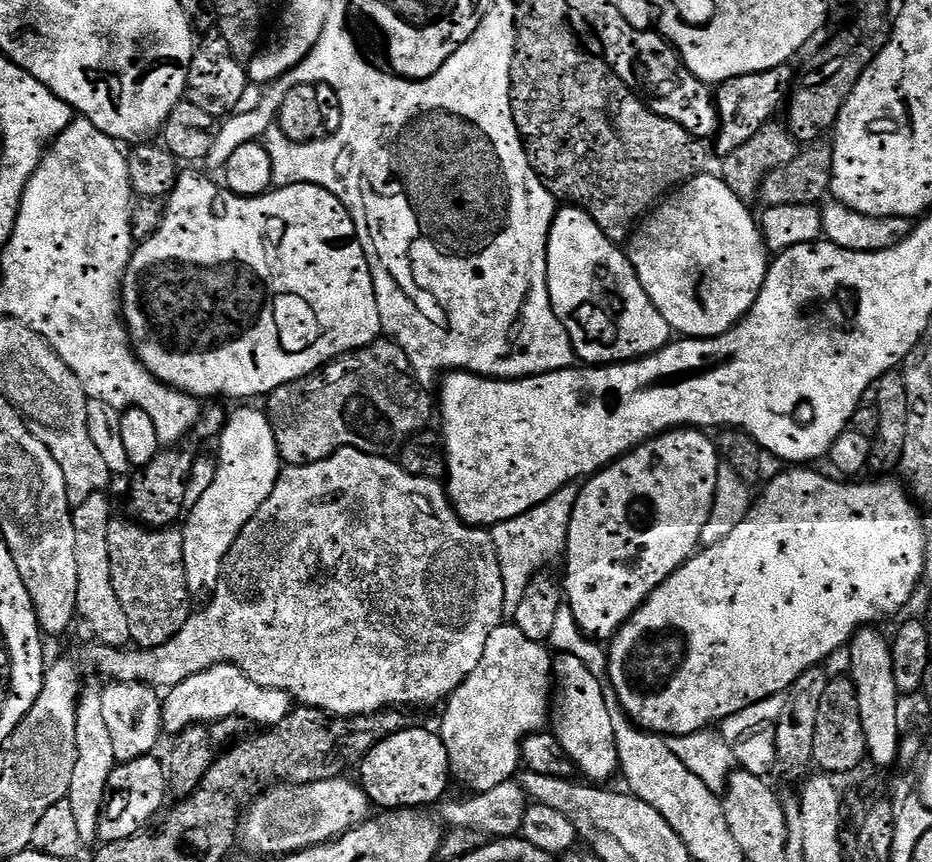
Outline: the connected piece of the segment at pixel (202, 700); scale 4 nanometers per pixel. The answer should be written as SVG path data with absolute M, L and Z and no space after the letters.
M215 664L210 670L194 674L186 678L186 682L167 689L162 700L162 728L165 733L175 734L193 728L195 724L210 726L215 720L231 716L241 716L256 726L271 726L282 722L293 707L294 701L288 693L250 682L246 673L233 664Z

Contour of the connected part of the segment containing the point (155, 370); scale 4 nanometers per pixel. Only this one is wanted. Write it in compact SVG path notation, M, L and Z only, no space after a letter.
M185 171L176 179L174 190L166 197L162 226L158 226L158 230L148 240L135 245L132 260L124 271L120 302L128 339L132 342L136 359L144 363L154 378L204 402L208 402L211 396L240 400L236 402L252 402L255 396L267 397L269 392L278 390L278 386L311 376L347 352L356 352L381 339L378 298L374 294L368 259L362 250L362 242L356 237L354 222L338 197L330 194L330 190L313 184L295 184L289 188L269 190L261 196L238 196L228 188L207 180L212 179L207 175L204 176Z

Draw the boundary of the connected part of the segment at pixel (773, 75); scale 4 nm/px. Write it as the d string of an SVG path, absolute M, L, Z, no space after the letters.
M783 64L777 68L771 68L765 72L754 74L742 74L738 78L730 78L715 89L716 113L720 116L720 131L714 137L714 148L721 152L725 158L731 157L738 146L750 142L754 134L762 130L764 124L773 119L776 111L781 111L786 97L794 87L794 76L792 80L791 67Z

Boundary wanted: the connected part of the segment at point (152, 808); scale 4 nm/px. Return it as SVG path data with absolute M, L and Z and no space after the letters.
M155 755L143 756L134 762L117 764L110 774L108 795L104 798L104 809L100 815L99 839L103 843L109 844L122 838L137 836L161 815L165 807L164 795L167 797L170 789L165 765L161 761L159 764L156 759Z

